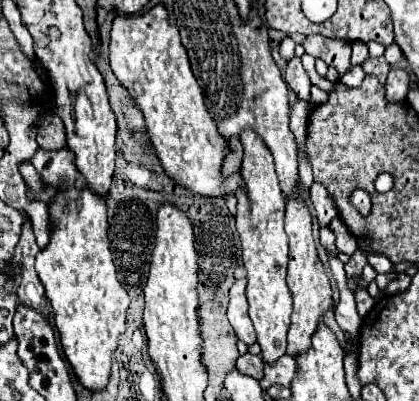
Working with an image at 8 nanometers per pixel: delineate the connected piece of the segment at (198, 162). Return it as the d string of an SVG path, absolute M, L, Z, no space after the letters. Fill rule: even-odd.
M159 3L143 15L121 15L121 13L117 13L115 19L113 19L109 49L111 49L111 53L109 53L111 69L117 75L117 79L129 89L129 93L137 101L139 109L143 111L147 131L151 135L151 143L157 151L157 157L159 157L165 173L171 179L175 179L179 185L183 185L183 187L187 187L187 189L191 189L193 193L199 193L199 195L209 195L209 197L223 195L225 197L227 193L235 193L237 187L243 185L241 175L231 175L229 179L221 177L223 149L225 149L227 143L219 135L219 131L215 127L215 121L211 119L211 115L205 109L203 91L201 91L197 79L191 73L187 51L181 45L177 27L169 23L169 13L167 13L165 5ZM137 83L141 85L139 93L135 91Z

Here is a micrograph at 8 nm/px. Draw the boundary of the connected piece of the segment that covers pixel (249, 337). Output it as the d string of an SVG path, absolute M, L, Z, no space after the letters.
M237 279L229 291L229 309L227 309L227 317L229 323L233 325L237 337L245 343L245 345L253 345L257 341L255 329L253 329L253 321L249 319L247 313L247 297L245 297L245 285L247 279Z

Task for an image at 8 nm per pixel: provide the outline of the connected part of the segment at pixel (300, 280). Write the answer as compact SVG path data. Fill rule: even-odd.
M299 193L287 201L287 213L285 213L285 233L289 235L289 271L287 271L287 285L291 289L293 295L293 315L291 315L291 325L289 325L289 335L287 335L287 353L291 357L297 357L301 353L305 353L311 347L311 337L317 331L317 325L321 321L321 317L329 311L335 309L335 301L333 301L333 291L327 279L327 273L323 269L323 263L317 257L315 251L315 243L313 243L313 235L311 235L311 213L305 207L303 199L299 197Z

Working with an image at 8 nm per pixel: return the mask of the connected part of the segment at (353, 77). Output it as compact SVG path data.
M351 65L349 71L341 77L341 83L345 83L347 87L359 87L361 81L363 81L365 73L363 73L363 67L361 65Z

